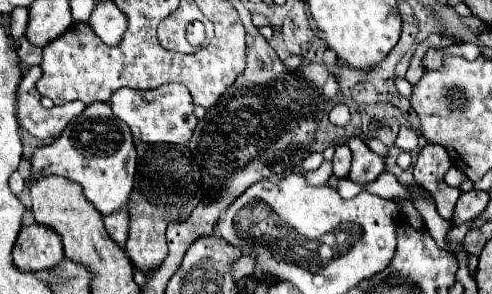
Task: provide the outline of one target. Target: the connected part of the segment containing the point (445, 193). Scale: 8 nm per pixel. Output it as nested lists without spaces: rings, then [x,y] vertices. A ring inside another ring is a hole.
[[[427,144],[419,152],[413,174],[415,174],[415,182],[435,198],[439,216],[451,222],[455,202],[461,192],[459,188],[451,188],[443,182],[443,176],[449,170],[449,166],[451,166],[451,158],[447,150],[443,150],[443,146],[439,144]]]

